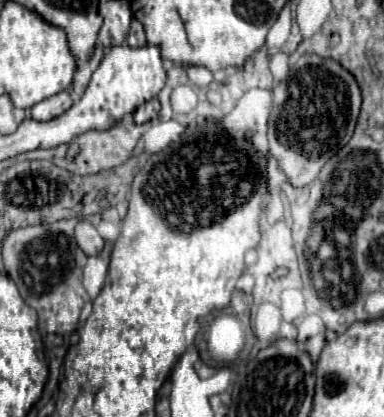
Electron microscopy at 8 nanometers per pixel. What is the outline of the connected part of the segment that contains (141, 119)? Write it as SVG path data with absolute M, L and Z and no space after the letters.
M151 99L151 101L147 101L145 105L141 105L135 113L133 113L133 117L135 117L135 123L145 123L145 121L151 121L151 119L155 119L157 117L157 113L159 113L159 101L157 99Z

